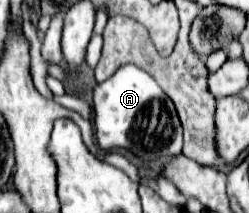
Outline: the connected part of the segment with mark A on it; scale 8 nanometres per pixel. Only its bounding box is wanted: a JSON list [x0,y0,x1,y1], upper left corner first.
[93,65,181,161]

